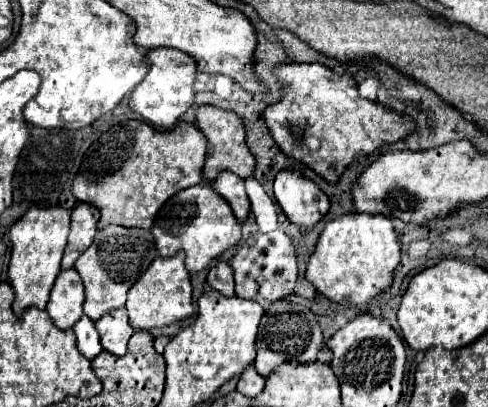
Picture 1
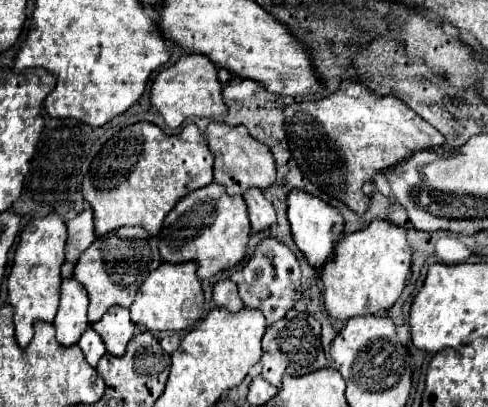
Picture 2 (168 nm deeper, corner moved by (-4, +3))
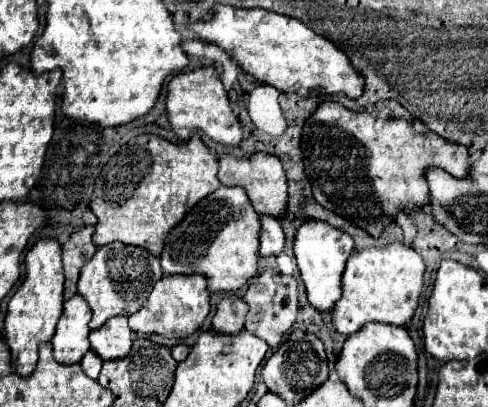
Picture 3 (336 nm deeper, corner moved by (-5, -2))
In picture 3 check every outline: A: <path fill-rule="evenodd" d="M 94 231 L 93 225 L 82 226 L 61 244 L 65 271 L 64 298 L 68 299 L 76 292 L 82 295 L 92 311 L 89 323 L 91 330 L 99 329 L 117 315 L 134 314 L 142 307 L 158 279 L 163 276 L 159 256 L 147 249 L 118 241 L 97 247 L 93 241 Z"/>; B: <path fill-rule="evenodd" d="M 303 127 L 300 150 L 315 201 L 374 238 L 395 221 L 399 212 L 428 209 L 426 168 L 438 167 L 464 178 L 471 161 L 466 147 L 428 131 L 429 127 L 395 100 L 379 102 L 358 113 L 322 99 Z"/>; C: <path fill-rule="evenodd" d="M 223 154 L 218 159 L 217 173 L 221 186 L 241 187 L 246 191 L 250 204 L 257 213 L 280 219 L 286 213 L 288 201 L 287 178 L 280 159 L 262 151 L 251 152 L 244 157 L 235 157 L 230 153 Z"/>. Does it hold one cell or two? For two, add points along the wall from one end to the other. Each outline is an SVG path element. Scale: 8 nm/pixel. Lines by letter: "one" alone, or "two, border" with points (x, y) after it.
A: two, border (97, 247), (93, 255), (79, 271), (76, 282), (77, 291)
B: one
C: one

